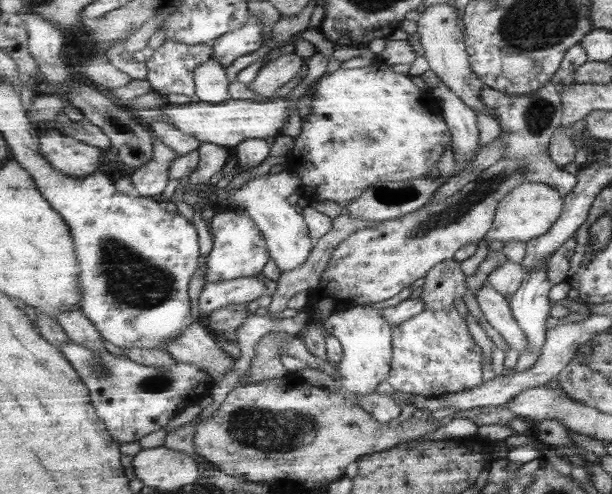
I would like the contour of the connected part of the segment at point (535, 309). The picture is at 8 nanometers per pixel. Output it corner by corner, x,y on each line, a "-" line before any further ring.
549,260
545,262
543,267
531,271
531,273
526,273
525,281
521,288
509,299
511,309
513,310
515,319
522,325
522,328
527,333
527,339
530,340
530,347
527,351
523,352
518,358
515,365
515,371
524,372
530,370
537,360
539,360
539,355
543,353
543,345
547,341
547,317
551,313
551,299
549,299
549,293
553,289
551,281
549,281

